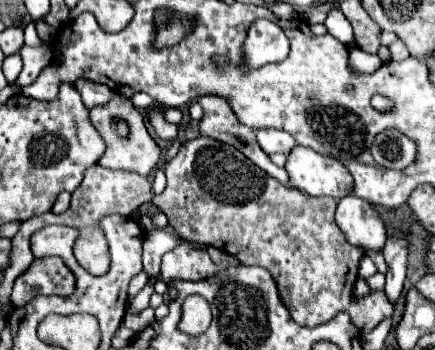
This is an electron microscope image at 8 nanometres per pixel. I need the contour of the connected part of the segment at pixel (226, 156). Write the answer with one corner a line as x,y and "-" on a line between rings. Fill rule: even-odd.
199,136
195,140
185,142
179,148
179,154
165,166
167,188
163,194
153,196
153,204
169,218
169,224
189,242
211,244
219,250
225,250
239,258
241,264
257,264
271,272
279,296
287,306
291,318
301,326
317,326
329,322
339,312
347,312
351,322
359,328
359,332
371,332
383,318
393,314
393,304
389,302
384,291
372,293
370,298
353,300
353,284
357,280
355,268
359,270
359,260
363,252
353,244
343,240
339,228
335,224
335,198
311,198
297,190
291,190
279,184
275,178
267,176
261,168
257,168
251,160
247,160
237,148
221,144
219,140
211,140
209,136

